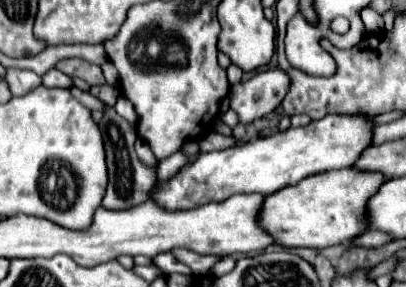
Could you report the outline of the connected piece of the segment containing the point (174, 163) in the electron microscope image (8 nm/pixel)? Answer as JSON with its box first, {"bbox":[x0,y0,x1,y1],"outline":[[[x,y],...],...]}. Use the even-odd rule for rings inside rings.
{"bbox":[157,150,189,180],"outline":[[[177,150],[175,154],[163,158],[163,160],[159,162],[159,166],[157,166],[157,176],[159,176],[159,180],[167,180],[167,178],[175,176],[175,172],[177,172],[181,166],[185,166],[187,162],[189,162],[189,156],[187,156],[183,150]]]}

